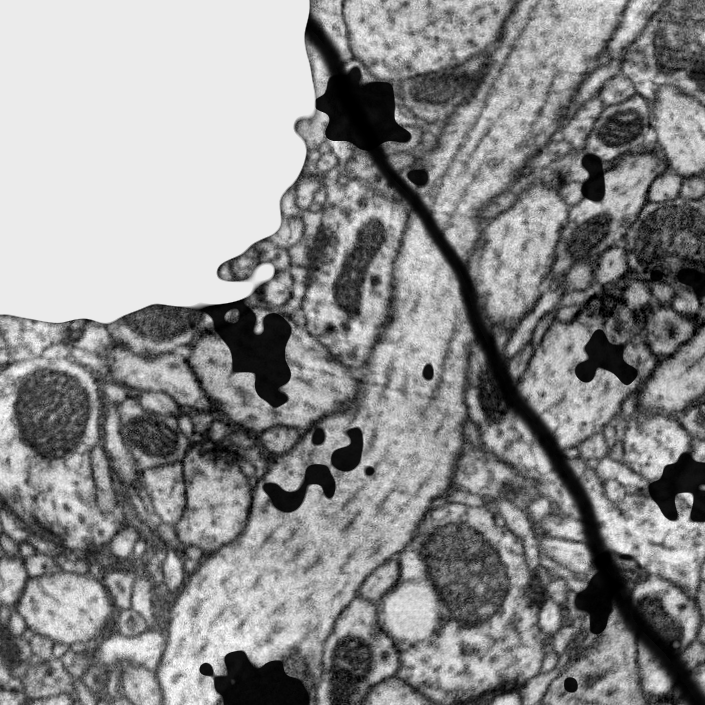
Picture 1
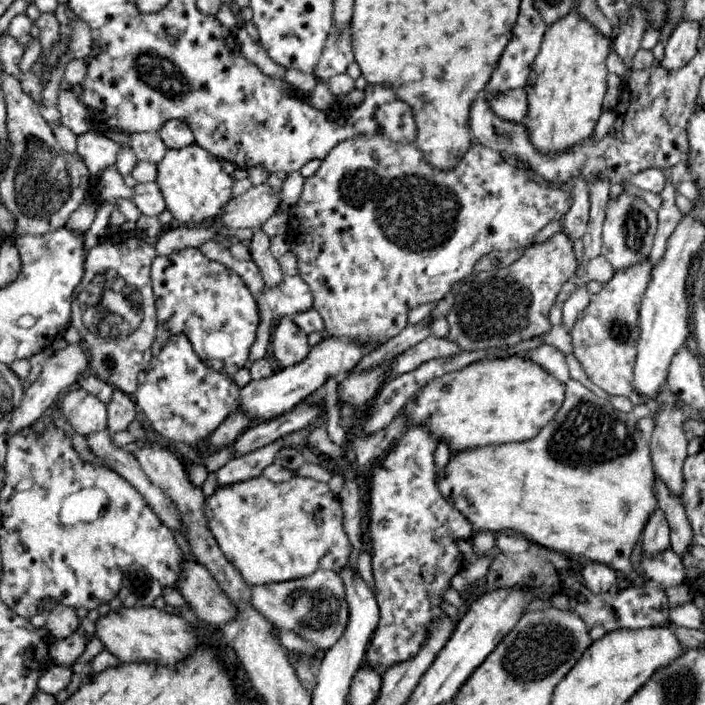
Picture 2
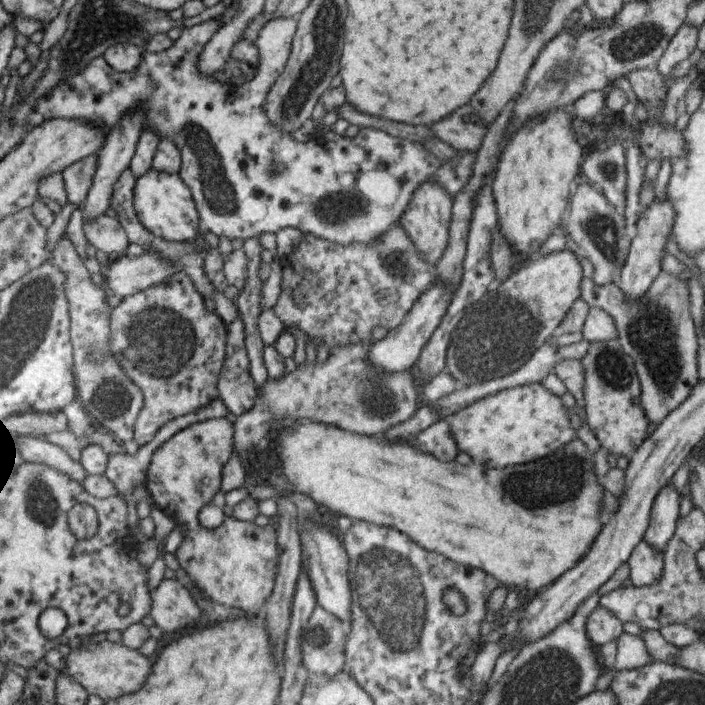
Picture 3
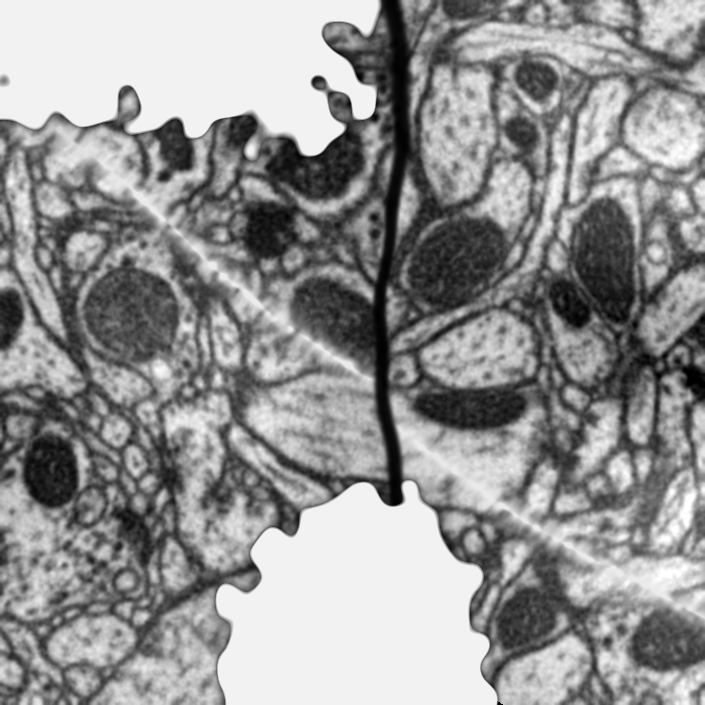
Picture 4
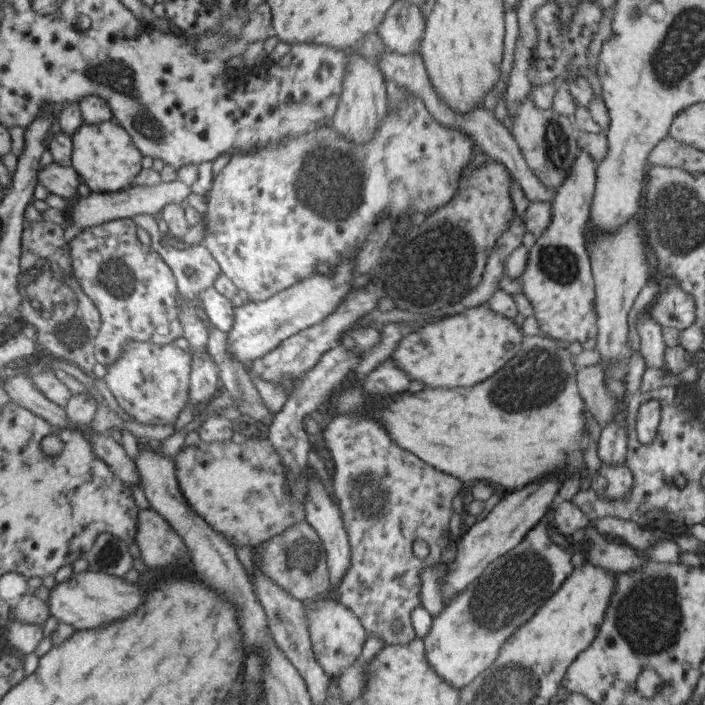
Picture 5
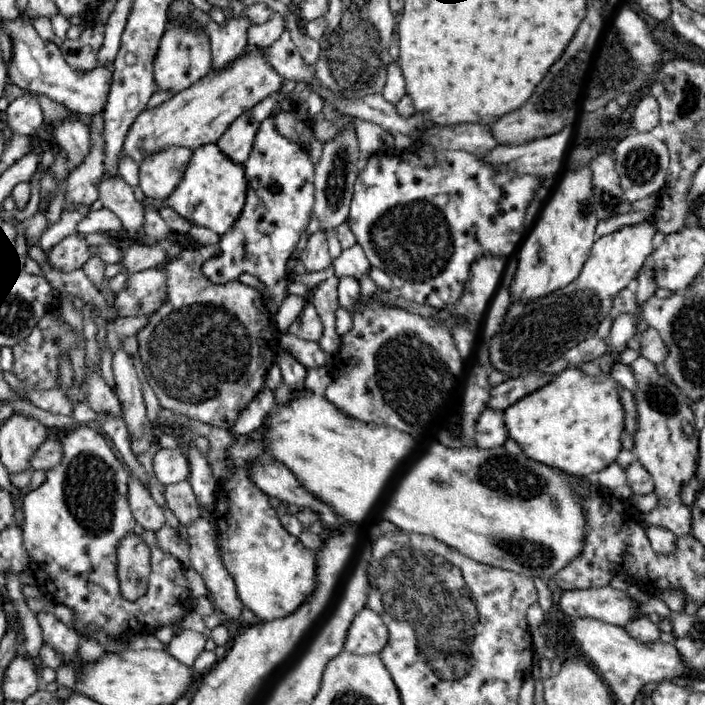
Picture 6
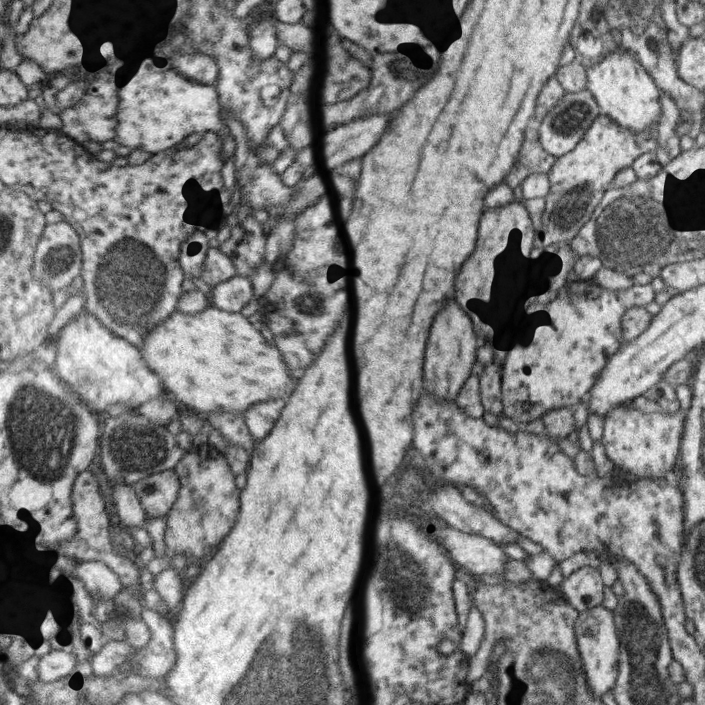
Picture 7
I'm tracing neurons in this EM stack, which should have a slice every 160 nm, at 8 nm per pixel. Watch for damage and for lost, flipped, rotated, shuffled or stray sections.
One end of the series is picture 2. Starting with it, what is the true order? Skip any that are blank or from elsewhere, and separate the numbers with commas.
2, 5, 3, 4, 6, 1, 7

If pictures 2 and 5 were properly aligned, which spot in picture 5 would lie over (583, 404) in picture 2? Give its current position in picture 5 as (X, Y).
(532, 349)

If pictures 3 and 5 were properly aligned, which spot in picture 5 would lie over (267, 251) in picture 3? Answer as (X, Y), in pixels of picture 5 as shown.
(199, 185)

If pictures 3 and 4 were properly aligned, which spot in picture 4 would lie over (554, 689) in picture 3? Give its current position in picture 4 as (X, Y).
(538, 622)

